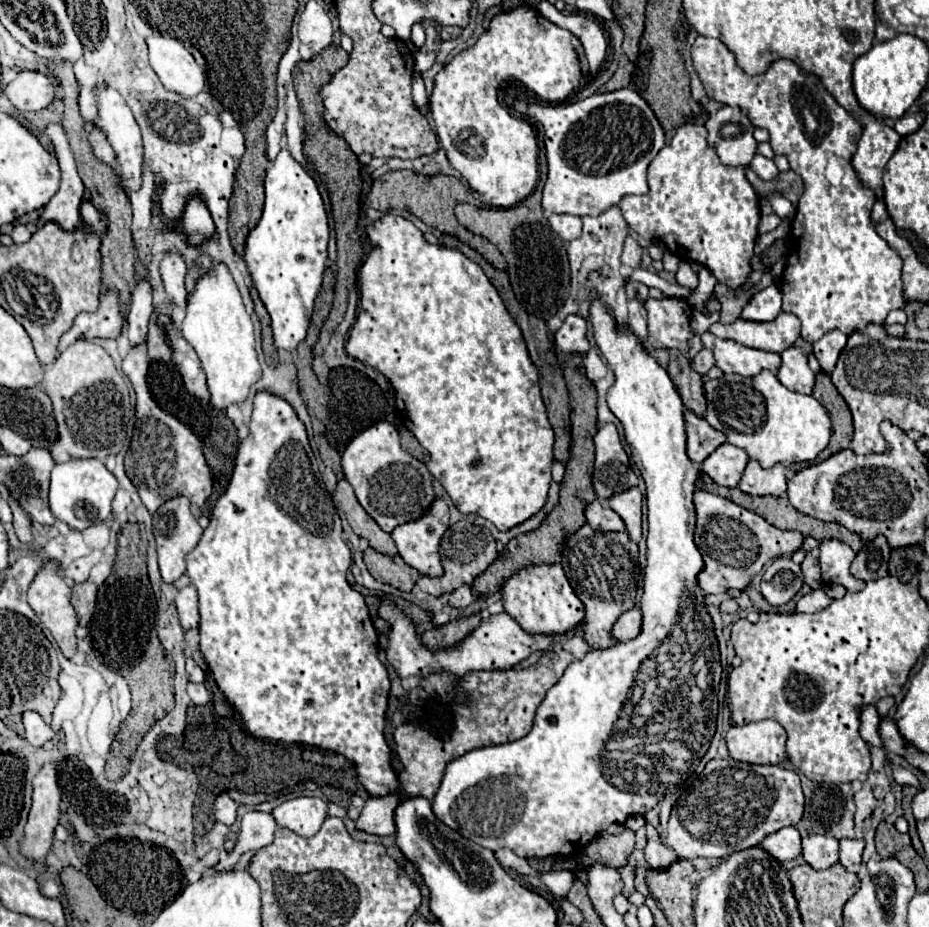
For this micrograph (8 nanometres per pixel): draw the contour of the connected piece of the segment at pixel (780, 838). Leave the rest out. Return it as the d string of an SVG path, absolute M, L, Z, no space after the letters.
M784 827L774 835L768 835L760 845L778 861L794 861L800 857L800 833L796 827Z

